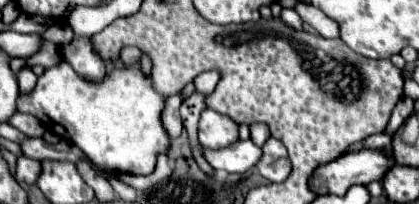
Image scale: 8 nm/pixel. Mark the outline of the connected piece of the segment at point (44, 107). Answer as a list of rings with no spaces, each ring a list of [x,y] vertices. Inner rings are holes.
[[[60,61],[58,65],[48,67],[40,77],[36,87],[30,93],[20,93],[16,109],[20,113],[30,113],[38,117],[40,121],[56,121],[56,125],[62,125],[66,129],[68,139],[78,145],[84,155],[98,167],[108,171],[122,171],[132,175],[150,175],[156,169],[156,157],[162,153],[168,153],[170,149],[170,137],[162,125],[162,111],[166,105],[166,97],[162,97],[148,75],[142,73],[140,61],[130,67],[114,67],[112,73],[104,75],[100,81],[88,81],[80,77],[66,61]]]

